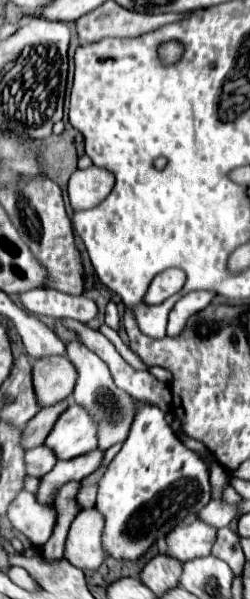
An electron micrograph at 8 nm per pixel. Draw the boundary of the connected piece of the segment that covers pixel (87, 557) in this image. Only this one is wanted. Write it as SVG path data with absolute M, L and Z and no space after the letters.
M96 507L78 513L66 539L64 557L84 571L98 569L106 557L102 547L102 529L104 517Z

